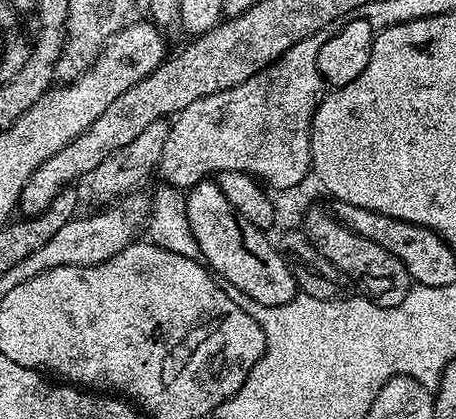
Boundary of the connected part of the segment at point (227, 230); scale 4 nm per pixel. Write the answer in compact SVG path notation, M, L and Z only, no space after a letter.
M201 179L200 183L192 185L187 193L190 230L193 231L193 236L198 240L202 254L205 255L207 267L224 284L229 284L238 290L242 290L242 294L250 297L255 304L282 306L286 302L293 300L298 294L296 279L290 274L286 262L279 254L277 245L273 241L271 244L264 237L267 235L261 229L255 228L250 222L246 222L246 218L242 218L242 214L238 214L238 210L234 210L234 206L230 206L226 194L222 194L219 183L212 181L211 184L208 180L211 179Z

